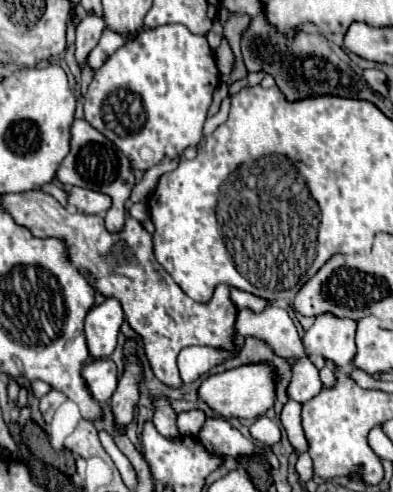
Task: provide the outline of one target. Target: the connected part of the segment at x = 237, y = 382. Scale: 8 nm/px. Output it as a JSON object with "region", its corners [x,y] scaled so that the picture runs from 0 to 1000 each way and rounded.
{"region":[[[636,738],[580,750],[570,758],[534,762],[514,774],[504,799],[509,807],[570,852],[606,848],[606,852],[656,852],[672,843],[702,815],[702,766],[707,754],[687,738]]]}

